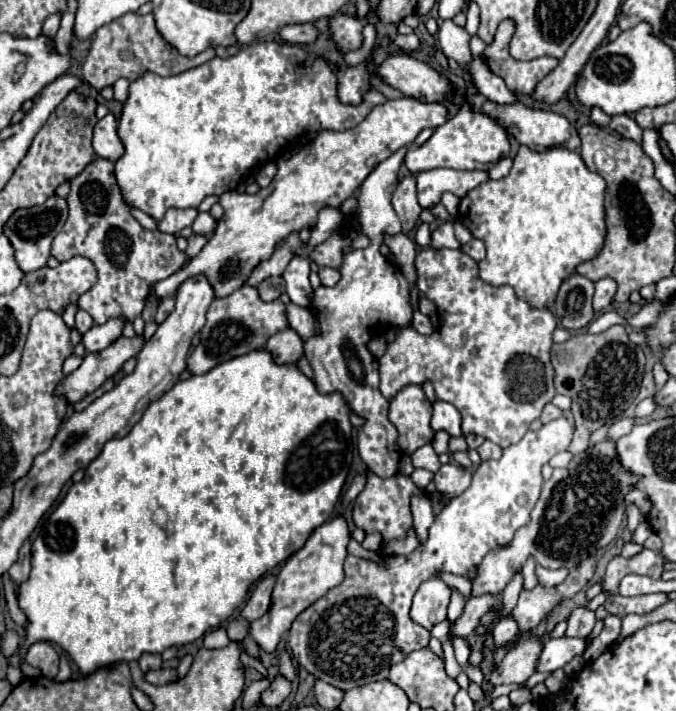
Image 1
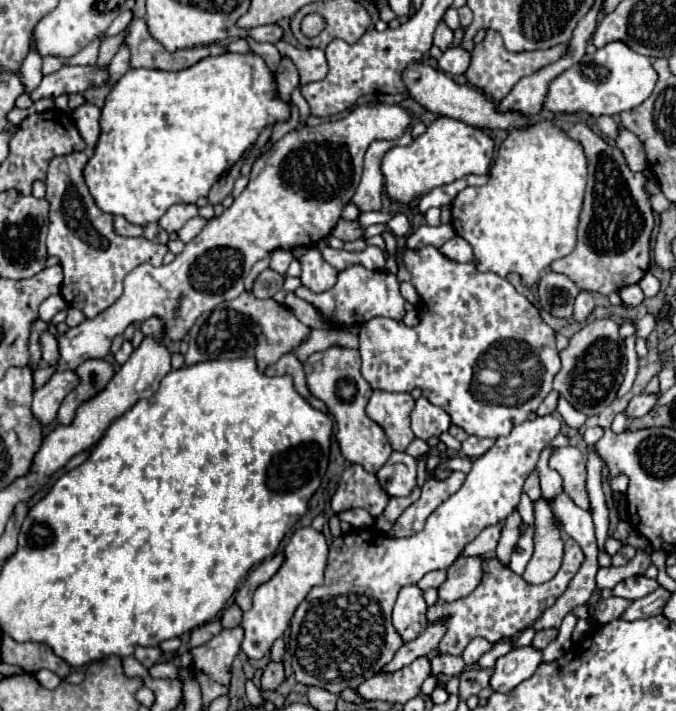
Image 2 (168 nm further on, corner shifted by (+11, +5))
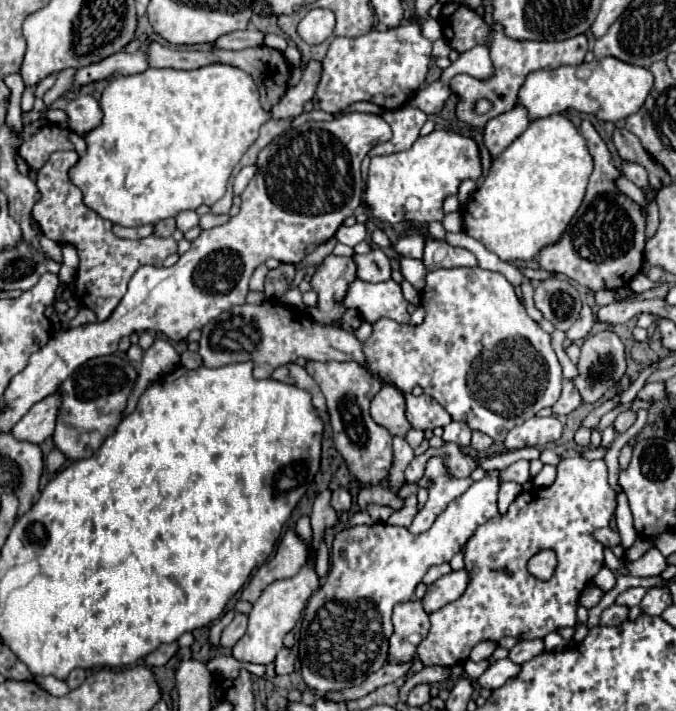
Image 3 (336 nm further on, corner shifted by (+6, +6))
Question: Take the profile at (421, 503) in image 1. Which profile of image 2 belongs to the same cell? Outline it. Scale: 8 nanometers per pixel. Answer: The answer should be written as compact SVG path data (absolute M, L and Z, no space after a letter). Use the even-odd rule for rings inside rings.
M393 451L389 461L377 471L377 481L387 495L409 495L417 485L417 461L403 453Z

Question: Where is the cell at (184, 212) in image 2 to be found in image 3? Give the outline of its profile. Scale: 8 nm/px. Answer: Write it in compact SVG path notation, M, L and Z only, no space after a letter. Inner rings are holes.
M194 210L180 212L180 214L176 216L176 226L178 226L178 230L182 230L182 232L190 230L192 226L198 226L198 214L196 214Z

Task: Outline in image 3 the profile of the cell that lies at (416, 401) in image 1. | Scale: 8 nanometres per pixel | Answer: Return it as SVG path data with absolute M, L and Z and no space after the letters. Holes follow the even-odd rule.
M384 384L380 388L380 392L372 398L370 414L372 414L374 422L388 428L388 432L392 436L402 436L404 438L408 434L408 430L412 428L410 422L406 420L404 394L392 384Z

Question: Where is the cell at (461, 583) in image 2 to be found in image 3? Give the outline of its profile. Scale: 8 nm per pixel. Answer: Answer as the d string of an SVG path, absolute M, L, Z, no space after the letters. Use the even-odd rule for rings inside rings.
M464 568L438 578L434 584L428 586L426 596L422 598L424 610L430 614L430 612L436 612L442 606L458 600L462 596L462 592L466 590L466 584L470 584L470 574Z

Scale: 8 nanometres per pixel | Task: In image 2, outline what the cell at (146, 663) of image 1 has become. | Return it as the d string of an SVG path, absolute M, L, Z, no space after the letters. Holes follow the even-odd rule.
M137 647L135 649L135 659L143 665L143 667L153 667L157 661L159 661L159 657L161 657L161 649L159 647Z

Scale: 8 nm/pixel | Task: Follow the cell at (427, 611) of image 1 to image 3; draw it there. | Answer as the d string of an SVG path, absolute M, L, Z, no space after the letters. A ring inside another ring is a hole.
M418 598L400 602L392 614L394 634L390 638L390 660L404 662L414 658L418 644L430 630L430 620Z

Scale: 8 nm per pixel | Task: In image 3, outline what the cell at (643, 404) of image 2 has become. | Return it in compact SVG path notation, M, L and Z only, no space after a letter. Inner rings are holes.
M624 410L624 412L618 414L618 418L616 418L616 422L614 422L614 428L616 428L616 432L624 432L624 430L628 430L634 422L636 422L636 410Z

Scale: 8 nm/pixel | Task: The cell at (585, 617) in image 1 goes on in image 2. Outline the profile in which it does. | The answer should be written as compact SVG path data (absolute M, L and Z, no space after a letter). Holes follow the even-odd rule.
M543 629L543 631L537 631L537 633L535 633L531 645L533 645L535 649L543 651L555 637L557 637L557 629Z

